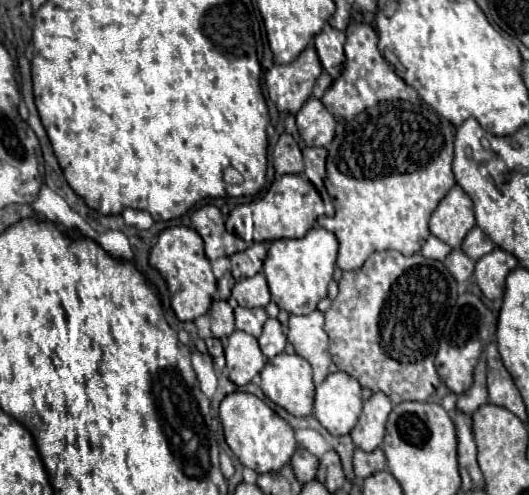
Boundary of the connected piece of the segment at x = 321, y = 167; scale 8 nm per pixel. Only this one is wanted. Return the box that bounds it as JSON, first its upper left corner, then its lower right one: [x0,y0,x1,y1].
[302,147,334,216]

